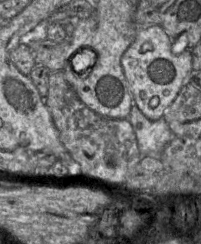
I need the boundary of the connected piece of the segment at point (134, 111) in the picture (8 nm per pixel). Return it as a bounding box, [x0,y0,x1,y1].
[128,104,175,156]

